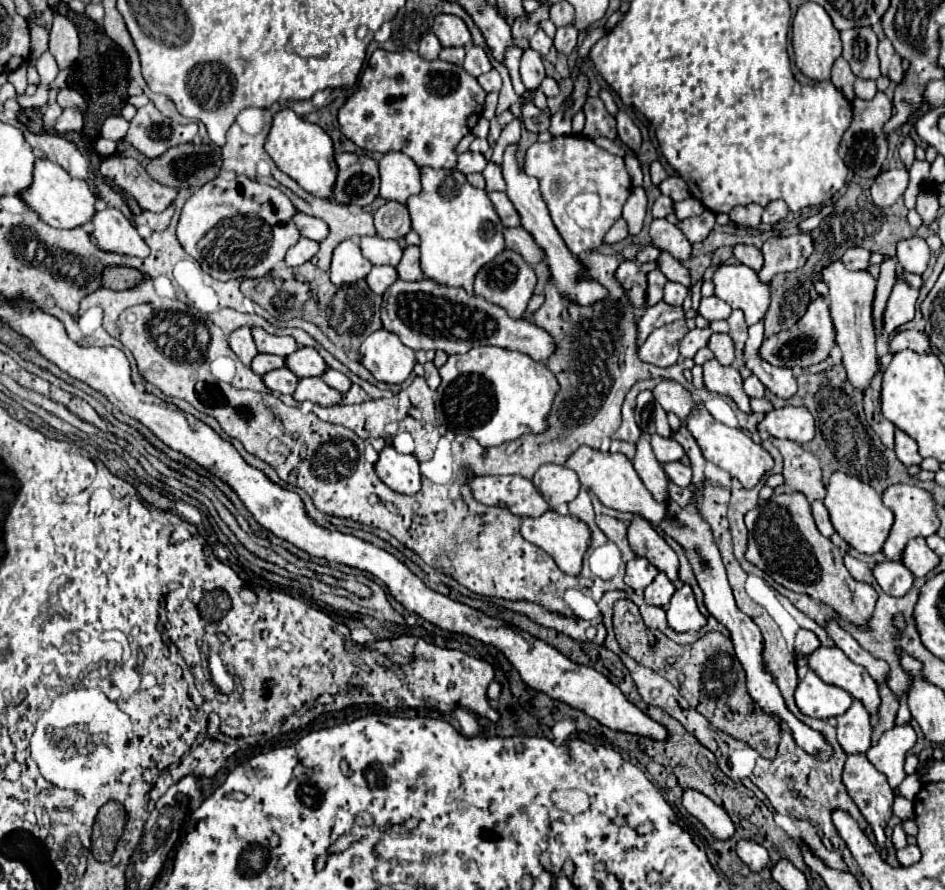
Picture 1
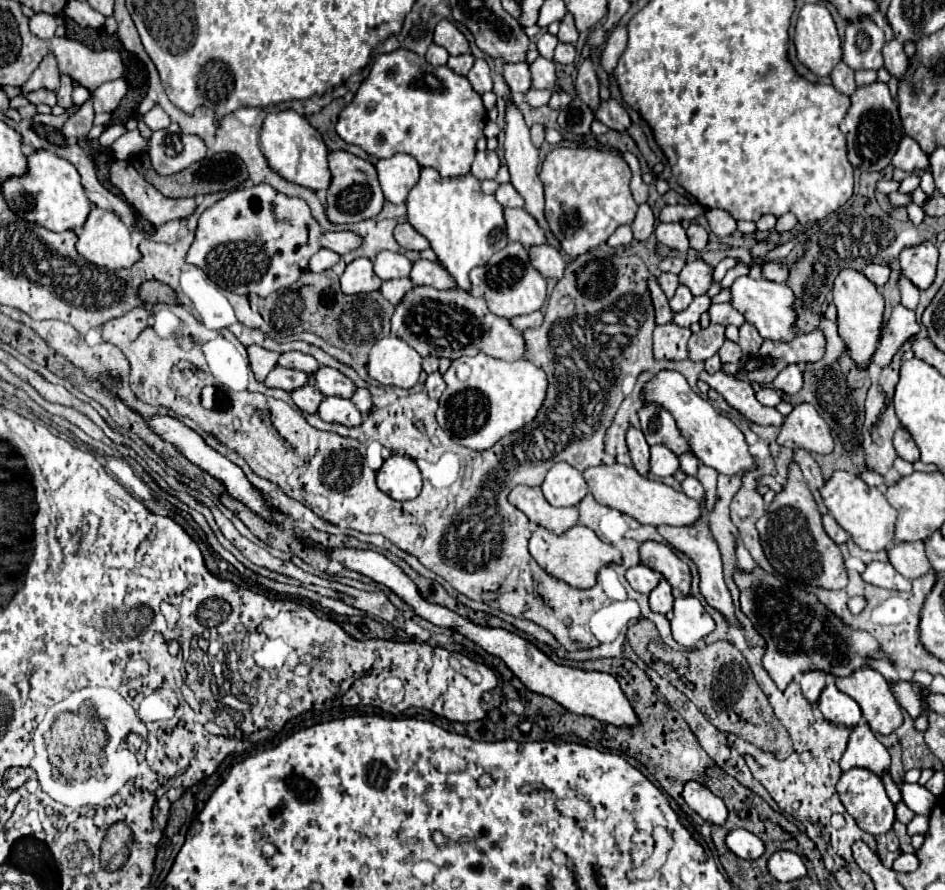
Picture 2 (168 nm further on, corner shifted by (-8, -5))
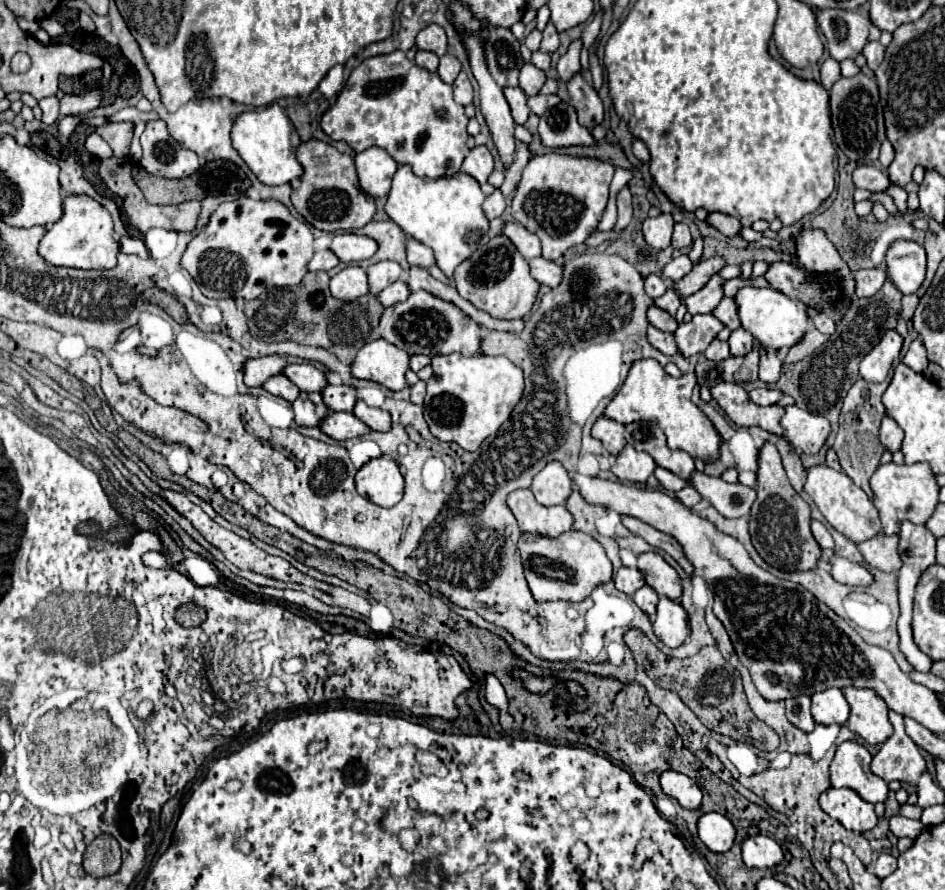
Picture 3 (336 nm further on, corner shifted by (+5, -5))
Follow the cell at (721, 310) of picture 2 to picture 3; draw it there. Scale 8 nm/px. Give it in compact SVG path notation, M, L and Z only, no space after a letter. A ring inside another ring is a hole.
M724 297L720 301L720 305L714 309L714 315L730 329L738 329L740 327L740 317L738 317L738 307L736 301L732 297Z

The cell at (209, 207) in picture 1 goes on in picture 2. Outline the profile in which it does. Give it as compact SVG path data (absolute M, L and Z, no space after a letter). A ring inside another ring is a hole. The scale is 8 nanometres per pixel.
M247 180L201 213L187 263L201 267L227 291L267 297L299 279L311 255L321 249L321 233L323 229L313 219L305 201L287 197L267 183L253 185Z

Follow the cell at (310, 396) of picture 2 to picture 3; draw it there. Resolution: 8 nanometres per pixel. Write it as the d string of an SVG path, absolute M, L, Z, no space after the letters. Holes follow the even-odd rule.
M300 393L300 397L292 403L296 423L302 427L318 427L328 415L328 407L322 401L320 393Z

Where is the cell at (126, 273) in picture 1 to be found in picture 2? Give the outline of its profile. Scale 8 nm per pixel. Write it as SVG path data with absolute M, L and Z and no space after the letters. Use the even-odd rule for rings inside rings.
M145 281L137 289L137 295L147 305L155 305L155 303L177 303L175 291L169 285L161 283L161 281Z

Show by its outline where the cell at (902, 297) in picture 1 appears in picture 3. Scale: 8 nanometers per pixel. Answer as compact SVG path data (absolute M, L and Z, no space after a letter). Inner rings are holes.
M892 329L886 331L882 341L862 359L860 377L868 383L882 383L892 367L892 361L898 357L902 347L902 337Z

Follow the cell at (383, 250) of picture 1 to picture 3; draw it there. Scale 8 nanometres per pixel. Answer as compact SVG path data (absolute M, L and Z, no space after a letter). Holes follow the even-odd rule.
M380 261L376 265L368 267L368 285L370 285L370 293L378 295L384 287L392 285L398 277L400 277L402 267L394 261Z

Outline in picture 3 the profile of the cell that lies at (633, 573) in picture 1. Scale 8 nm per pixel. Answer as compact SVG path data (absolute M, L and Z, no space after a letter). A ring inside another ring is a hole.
M620 567L618 573L614 575L614 585L618 591L626 595L634 595L640 587L644 587L644 575L638 569Z

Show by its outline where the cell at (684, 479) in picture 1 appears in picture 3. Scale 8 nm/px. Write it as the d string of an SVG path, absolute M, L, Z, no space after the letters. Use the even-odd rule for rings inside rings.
M684 487L684 489L682 489L682 491L678 491L676 495L678 495L678 499L680 499L686 507L692 507L692 505L696 505L696 503L700 503L700 501L702 501L700 493L698 493L694 487Z

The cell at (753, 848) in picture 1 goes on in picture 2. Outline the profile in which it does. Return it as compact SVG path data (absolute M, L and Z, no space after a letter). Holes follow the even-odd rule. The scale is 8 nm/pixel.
M745 829L731 831L727 835L727 847L741 859L759 859L765 853L763 841Z

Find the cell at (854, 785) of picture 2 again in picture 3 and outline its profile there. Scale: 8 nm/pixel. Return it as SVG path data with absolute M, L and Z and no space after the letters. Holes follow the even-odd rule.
M828 789L820 795L820 807L832 819L842 823L842 827L864 833L870 831L878 819L874 813L874 805L862 801L852 789Z

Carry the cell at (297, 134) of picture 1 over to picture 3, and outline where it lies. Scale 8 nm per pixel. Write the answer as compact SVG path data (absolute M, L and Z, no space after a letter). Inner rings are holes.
M268 105L262 111L244 111L234 117L232 147L246 161L250 171L266 185L282 185L302 175L302 165L296 159L300 137L280 105Z

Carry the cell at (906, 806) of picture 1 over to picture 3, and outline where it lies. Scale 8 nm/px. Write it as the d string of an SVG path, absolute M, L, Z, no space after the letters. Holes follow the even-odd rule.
M896 815L890 819L890 831L900 839L900 837L910 837L916 839L920 835L920 831L924 831L924 823L922 821L914 821L902 815Z

